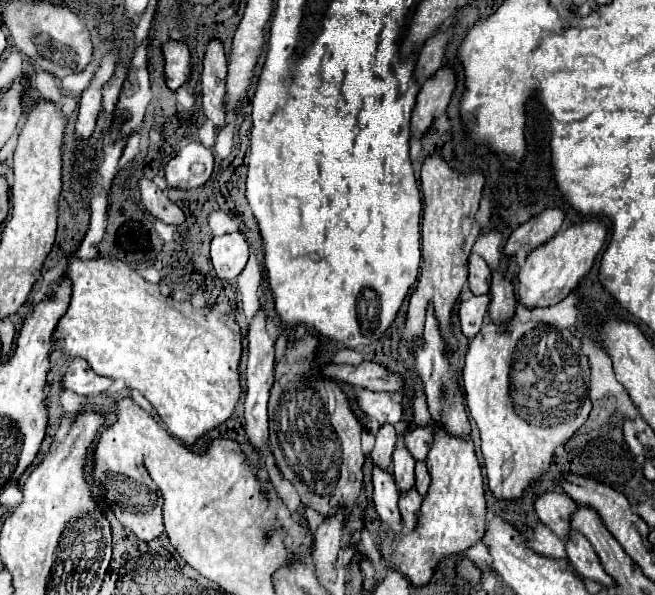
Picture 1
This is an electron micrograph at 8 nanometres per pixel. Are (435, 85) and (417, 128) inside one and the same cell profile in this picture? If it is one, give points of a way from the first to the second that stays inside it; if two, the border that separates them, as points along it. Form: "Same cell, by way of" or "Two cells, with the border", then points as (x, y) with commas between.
Same cell, by way of (420, 125)

